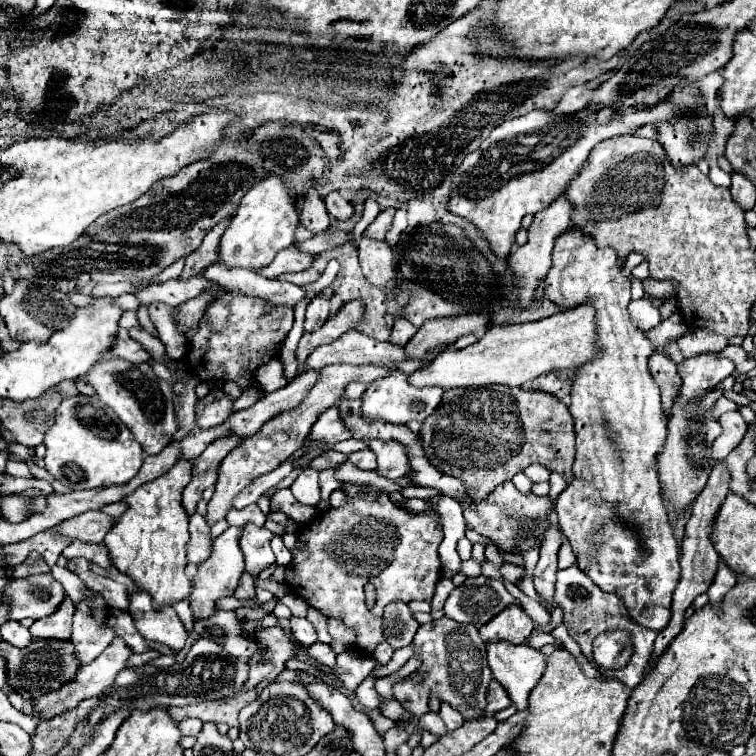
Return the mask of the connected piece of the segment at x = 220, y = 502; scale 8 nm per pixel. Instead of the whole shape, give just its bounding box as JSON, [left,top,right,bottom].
[206,364,392,526]

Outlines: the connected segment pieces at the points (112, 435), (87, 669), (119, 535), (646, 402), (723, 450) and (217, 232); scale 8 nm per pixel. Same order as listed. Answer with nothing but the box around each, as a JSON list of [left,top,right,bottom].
[[44,394,142,490],[26,636,132,720],[104,458,192,608],[544,230,680,630],[712,412,748,462],[180,220,228,278]]

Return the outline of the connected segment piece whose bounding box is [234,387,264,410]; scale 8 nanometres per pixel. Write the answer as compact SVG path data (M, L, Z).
M256 387L249 388L242 393L238 400L234 400L234 410L242 410L254 405L260 398L264 396L264 392Z

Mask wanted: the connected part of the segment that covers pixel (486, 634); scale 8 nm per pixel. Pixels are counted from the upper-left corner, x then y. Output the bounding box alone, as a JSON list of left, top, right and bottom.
[480,606,534,644]

